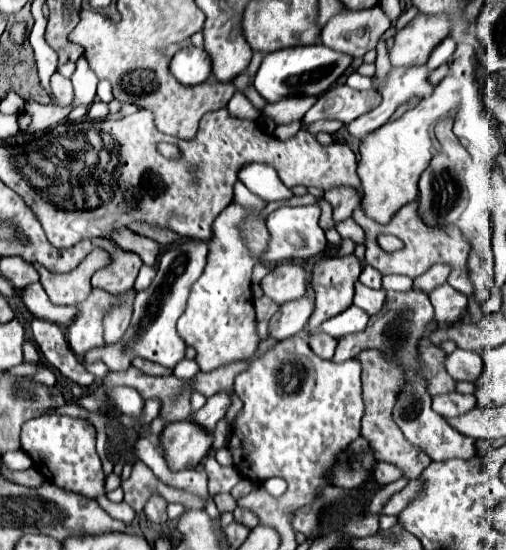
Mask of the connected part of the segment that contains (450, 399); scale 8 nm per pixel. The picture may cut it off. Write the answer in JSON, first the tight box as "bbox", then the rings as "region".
{"bbox":[432,393,476,419],"region":[[[444,393],[432,399],[432,409],[440,413],[446,419],[470,413],[476,407],[474,395],[462,395],[462,393]]]}

